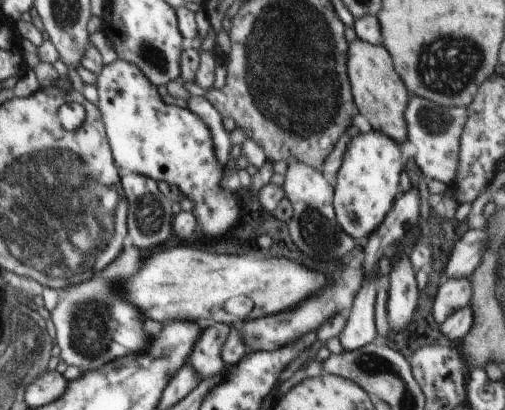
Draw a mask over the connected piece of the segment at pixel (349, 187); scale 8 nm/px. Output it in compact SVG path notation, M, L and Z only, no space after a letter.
M372 130L368 134L360 132L346 146L342 165L337 173L333 206L337 222L347 234L351 234L351 238L367 238L383 222L399 192L404 159L399 151L399 144L379 131Z

